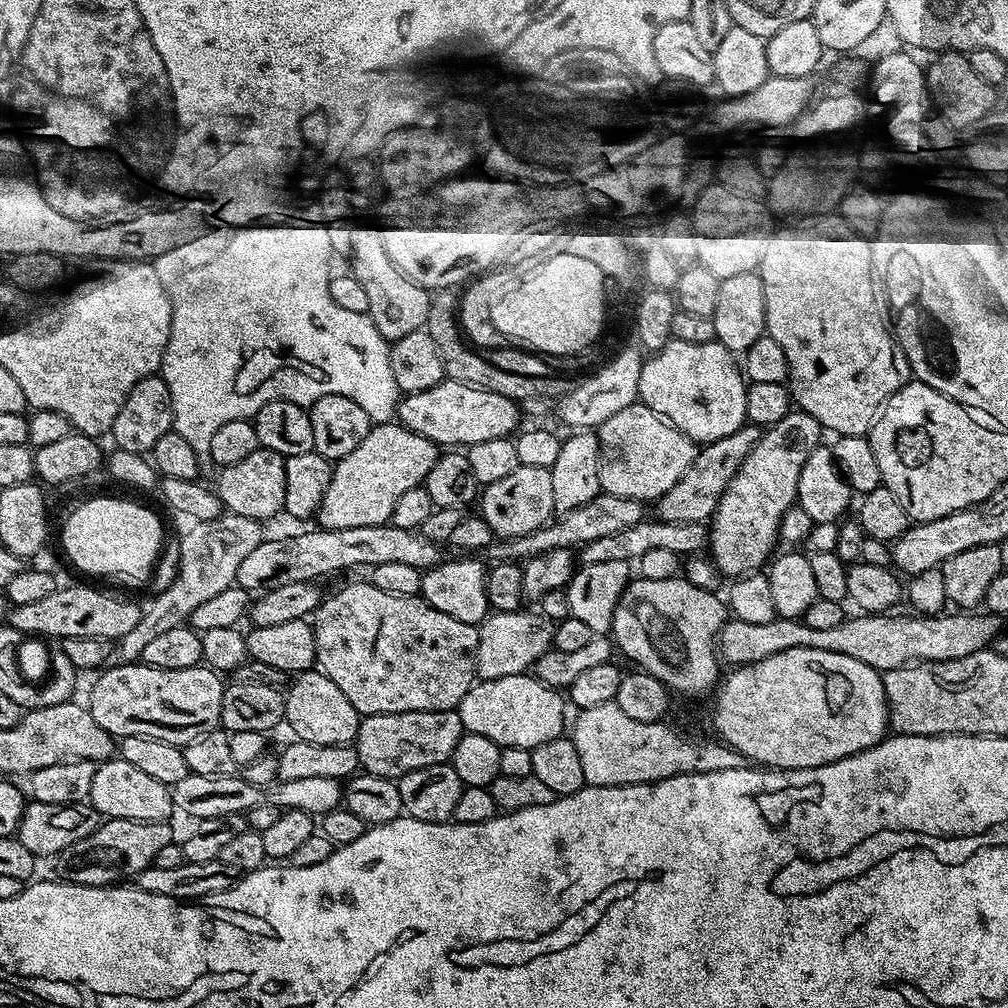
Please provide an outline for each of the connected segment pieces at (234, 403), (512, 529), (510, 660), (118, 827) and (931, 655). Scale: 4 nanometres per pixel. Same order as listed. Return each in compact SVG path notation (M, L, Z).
M265 222L259 226L241 226L231 233L232 236L220 248L217 256L209 258L205 264L192 268L180 281L176 288L171 289L172 298L172 325L170 326L170 342L164 351L164 357L160 363L159 375L163 376L166 386L170 390L170 402L172 403L172 427L194 450L206 454L210 450L210 442L218 426L225 422L235 420L252 420L266 402L285 400L310 406L318 402L318 398L326 398L330 394L338 394L358 402L362 410L371 418L373 425L389 423L397 415L402 393L398 390L398 382L394 382L394 374L390 367L389 341L378 334L378 326L368 317L367 312L354 314L351 310L345 310L338 306L334 298L330 298L330 271L328 272L328 259L332 256L332 236L323 223L317 224L280 224L284 222Z
M520 465L501 481L485 485L480 494L479 511L495 537L525 536L547 523L555 513L554 484L549 468Z
M539 611L492 612L478 625L478 654L476 675L480 680L493 680L507 676L523 676L535 665L542 654L553 647L553 621L540 615Z
M105 819L94 830L94 834L86 834L86 838L74 842L74 846L70 846L62 854L64 868L68 871L67 879L73 884L95 888L131 881L142 870L153 867L158 850L174 840L170 825L171 823L163 820L146 822Z
M952 610L947 614L911 614L912 616L896 616L897 614L856 614L856 617L845 618L841 624L832 627L831 630L813 630L811 626L806 626L803 619L787 620L781 616L777 616L775 620L770 622L742 622L735 618L725 619L722 630L716 636L716 654L721 661L728 666L739 666L741 664L757 664L762 662L762 658L771 658L773 654L782 654L782 650L794 650L795 648L813 648L814 650L830 650L834 654L846 654L846 658L858 658L858 662L866 662L866 666L875 668L877 672L883 674L894 670L895 668L902 668L906 664L915 664L926 660L953 660L954 658L966 658L966 654L974 654L975 652L983 652L989 646L995 645L997 636L1001 635L1002 624L1001 617L993 616L991 614L983 614L984 616L976 616L980 614L973 614L968 610Z

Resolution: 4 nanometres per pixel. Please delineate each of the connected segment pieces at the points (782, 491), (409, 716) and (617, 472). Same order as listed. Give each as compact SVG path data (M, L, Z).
M793 410L761 435L746 462L738 466L738 474L730 478L707 529L706 548L712 551L711 563L721 577L746 576L769 563L772 547L780 540L782 514L796 504L798 474L806 466L806 458L821 447L820 435L820 423L810 414Z
M459 711L387 712L361 719L354 747L360 759L360 768L367 775L399 781L410 770L426 770L426 766L449 763L454 746L464 737Z
M639 402L626 406L626 410L618 410L614 418L606 418L598 430L600 437L600 479L601 493L610 496L621 496L641 502L655 502L659 496L666 494L686 470L690 470L690 462L694 462L698 451L696 441L686 434L682 434L672 424L668 423L663 416L659 416L650 406Z

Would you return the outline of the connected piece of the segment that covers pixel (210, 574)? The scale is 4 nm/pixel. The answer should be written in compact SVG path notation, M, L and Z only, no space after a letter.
M225 514L210 522L196 522L192 529L180 540L180 565L176 568L176 577L169 582L152 600L149 608L143 609L138 626L130 630L120 640L115 641L112 649L112 660L116 664L131 664L140 660L142 650L153 638L163 634L165 630L181 627L191 621L194 610L202 606L202 602L210 602L214 594L222 594L222 590L236 584L238 566L246 559L250 550L255 550L264 539L265 525L249 516Z

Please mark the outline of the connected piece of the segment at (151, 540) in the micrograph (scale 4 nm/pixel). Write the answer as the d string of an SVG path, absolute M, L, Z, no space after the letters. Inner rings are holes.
M96 496L80 504L64 524L64 552L76 568L92 576L129 576L144 580L160 556L164 528L148 508L116 496Z

